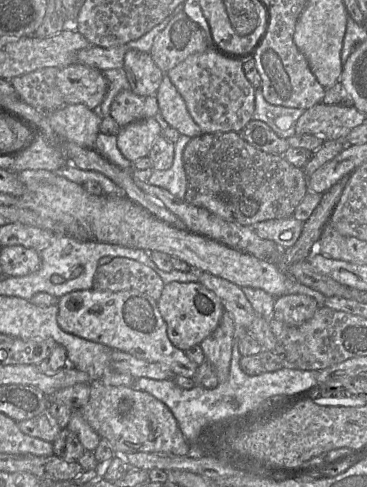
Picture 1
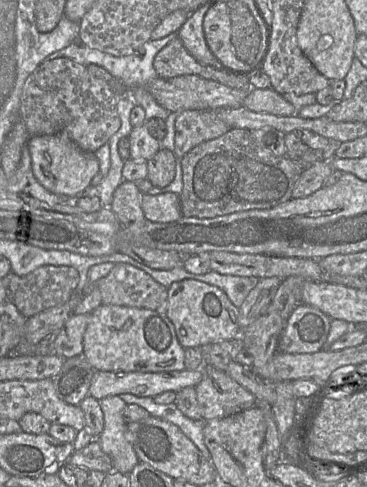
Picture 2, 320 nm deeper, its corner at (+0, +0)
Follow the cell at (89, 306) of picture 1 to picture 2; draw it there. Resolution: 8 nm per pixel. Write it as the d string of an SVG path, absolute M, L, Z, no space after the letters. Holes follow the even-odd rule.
M101 304L90 314L82 355L95 371L169 372L185 369L184 350L165 314L144 308Z

